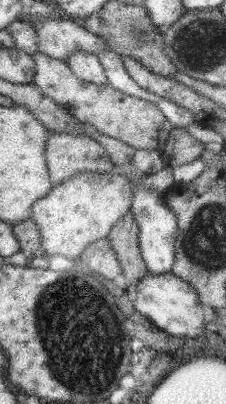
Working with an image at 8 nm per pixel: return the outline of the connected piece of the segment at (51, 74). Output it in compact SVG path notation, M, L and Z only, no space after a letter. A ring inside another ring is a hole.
M39 51L33 52L30 57L34 62L33 85L42 89L41 93L45 97L53 99L66 108L67 113L79 123L88 123L99 135L121 140L137 150L159 150L165 144L173 127L155 105L127 96L113 89L109 84L94 85L79 80L65 61L49 58Z

